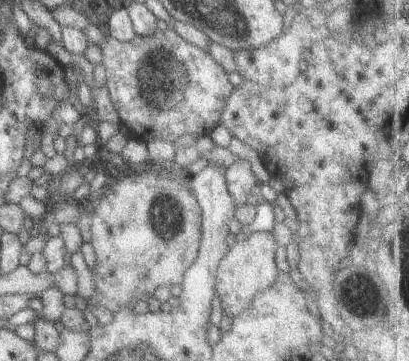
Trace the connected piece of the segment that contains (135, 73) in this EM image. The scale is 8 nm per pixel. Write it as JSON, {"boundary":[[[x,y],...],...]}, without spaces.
{"boundary":[[[169,27],[147,37],[136,35],[126,42],[107,36],[98,46],[106,75],[104,86],[131,139],[173,143],[186,133],[207,135],[218,125],[235,79],[207,51],[185,41]]]}

